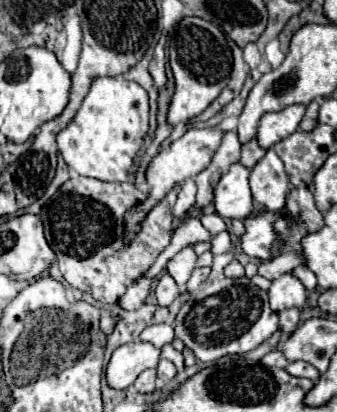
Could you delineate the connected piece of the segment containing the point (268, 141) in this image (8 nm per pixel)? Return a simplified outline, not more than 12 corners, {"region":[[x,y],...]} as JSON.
{"region":[[286,106],[260,118],[256,140],[268,150],[290,136],[306,110]]}

